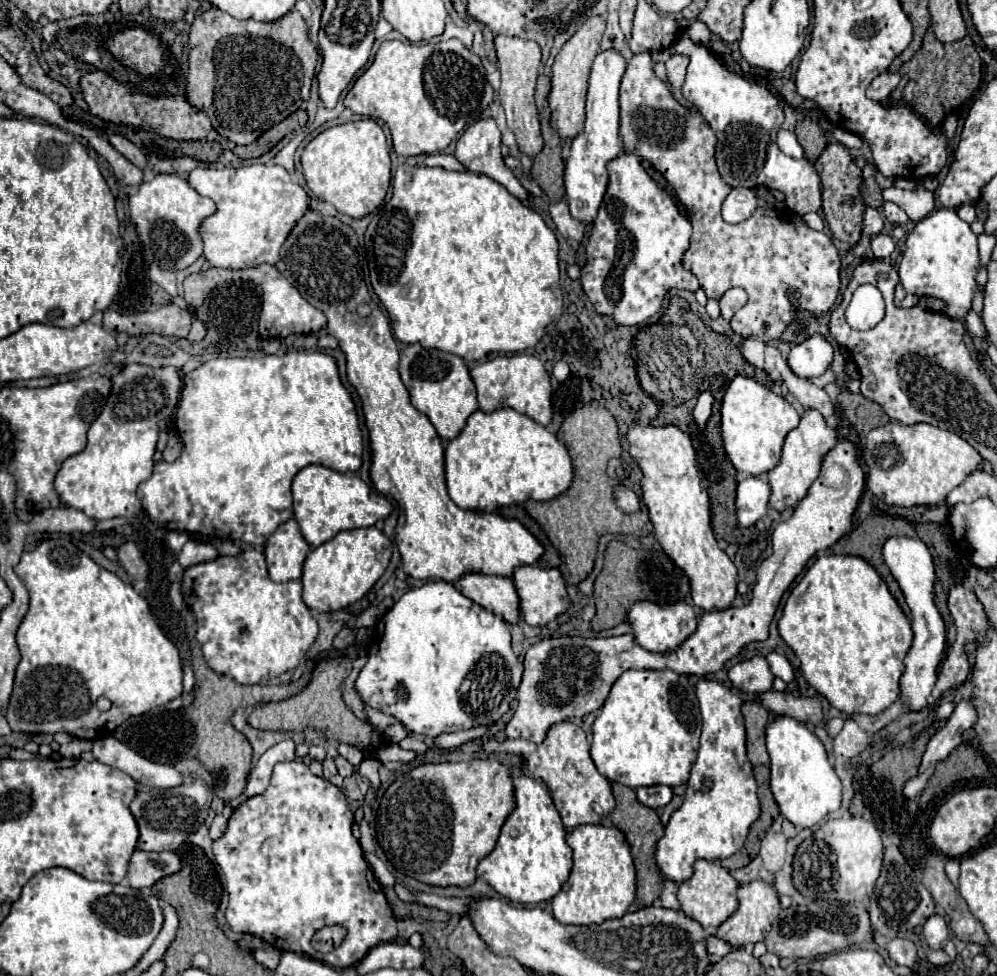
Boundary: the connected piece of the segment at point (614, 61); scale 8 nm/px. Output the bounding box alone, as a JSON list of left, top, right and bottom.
[564,51,626,223]

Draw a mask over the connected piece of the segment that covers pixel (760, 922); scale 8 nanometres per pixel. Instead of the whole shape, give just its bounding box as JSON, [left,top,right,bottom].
[716,879,780,947]

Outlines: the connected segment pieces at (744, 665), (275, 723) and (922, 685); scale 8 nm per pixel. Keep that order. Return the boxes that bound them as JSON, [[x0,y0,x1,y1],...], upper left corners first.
[[728,657,774,695],[248,659,376,751],[882,537,946,711]]

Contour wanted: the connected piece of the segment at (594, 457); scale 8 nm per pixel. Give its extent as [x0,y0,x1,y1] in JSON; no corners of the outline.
[524,401,652,585]

